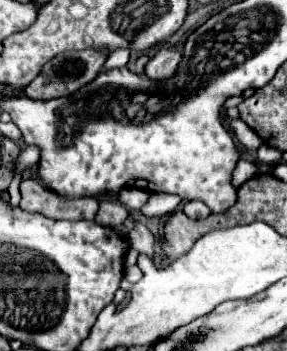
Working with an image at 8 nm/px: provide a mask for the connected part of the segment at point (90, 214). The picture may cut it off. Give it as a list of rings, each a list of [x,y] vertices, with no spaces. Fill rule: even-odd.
[[[22,180],[20,182],[20,208],[26,212],[38,212],[54,220],[94,220],[98,212],[96,198],[78,198],[68,200],[52,190],[44,188],[40,180]]]

